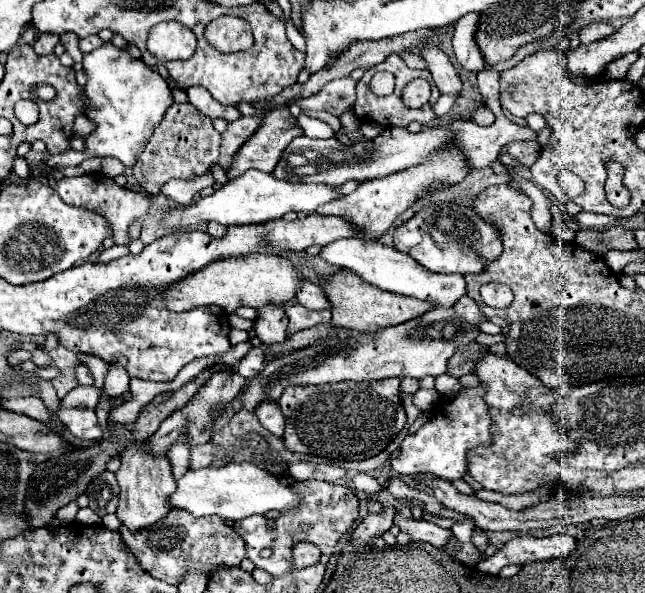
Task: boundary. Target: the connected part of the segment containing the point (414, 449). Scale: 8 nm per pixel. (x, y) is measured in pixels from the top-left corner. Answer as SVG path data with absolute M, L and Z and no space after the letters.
M476 386L476 388L462 388L456 398L444 400L436 406L436 410L432 412L432 420L426 422L416 434L408 434L402 444L400 444L400 456L398 458L390 458L390 466L396 472L432 472L440 478L446 480L460 480L464 474L468 474L468 452L478 448L478 446L486 446L492 442L492 418L490 418L490 410L488 404L484 402L484 386Z

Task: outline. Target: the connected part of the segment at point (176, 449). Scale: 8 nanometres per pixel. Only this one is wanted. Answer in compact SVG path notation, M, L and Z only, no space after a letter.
M178 442L178 444L174 444L168 450L168 458L170 458L170 466L172 466L174 480L182 478L182 474L188 472L188 456L190 456L190 446L188 444L180 446L180 442Z

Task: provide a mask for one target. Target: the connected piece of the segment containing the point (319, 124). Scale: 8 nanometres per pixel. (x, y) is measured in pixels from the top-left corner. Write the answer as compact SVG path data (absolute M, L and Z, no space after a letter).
M300 114L298 122L302 124L304 134L310 136L310 138L332 138L334 136L334 130L322 120L316 120L316 118L310 118L306 114Z

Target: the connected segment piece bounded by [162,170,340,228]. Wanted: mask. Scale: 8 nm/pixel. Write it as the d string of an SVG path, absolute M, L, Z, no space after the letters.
M248 170L242 176L228 180L220 190L214 190L208 196L202 196L198 202L194 202L192 206L186 208L174 208L170 210L162 224L168 228L176 228L176 226L188 226L188 224L196 224L200 220L210 222L216 220L224 226L242 226L242 224L260 224L260 222L268 222L268 220L276 220L282 218L288 212L306 212L306 214L314 214L318 206L328 204L332 200L340 198L338 188L330 186L330 184L290 184L286 180L278 180L272 174L260 172L260 170Z

